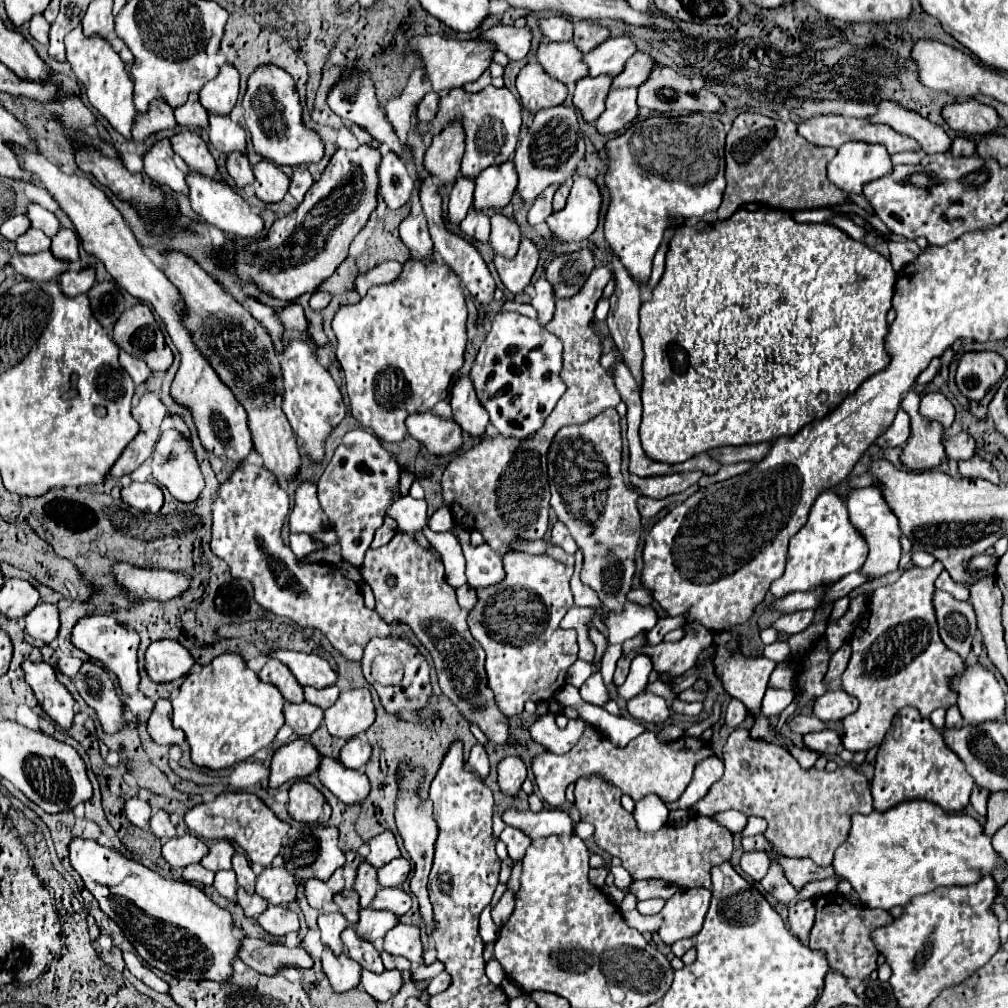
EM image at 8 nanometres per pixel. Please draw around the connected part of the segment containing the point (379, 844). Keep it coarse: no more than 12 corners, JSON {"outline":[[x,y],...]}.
{"outline":[[392,831],[368,841],[366,861],[380,869],[400,857]]}

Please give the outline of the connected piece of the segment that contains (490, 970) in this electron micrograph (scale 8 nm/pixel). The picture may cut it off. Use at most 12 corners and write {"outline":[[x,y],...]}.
{"outline":[[495,958],[486,963],[490,982],[500,986],[505,971]]}

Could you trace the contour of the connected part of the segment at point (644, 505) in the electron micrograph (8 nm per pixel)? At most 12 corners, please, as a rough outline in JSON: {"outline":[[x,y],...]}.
{"outline":[[699,489],[686,491],[654,500],[641,496],[637,508],[642,518],[654,517],[673,502],[684,502]]}

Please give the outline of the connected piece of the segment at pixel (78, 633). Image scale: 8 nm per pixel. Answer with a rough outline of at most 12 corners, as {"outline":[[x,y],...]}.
{"outline":[[86,615],[72,645],[138,691],[140,637],[110,615]]}

